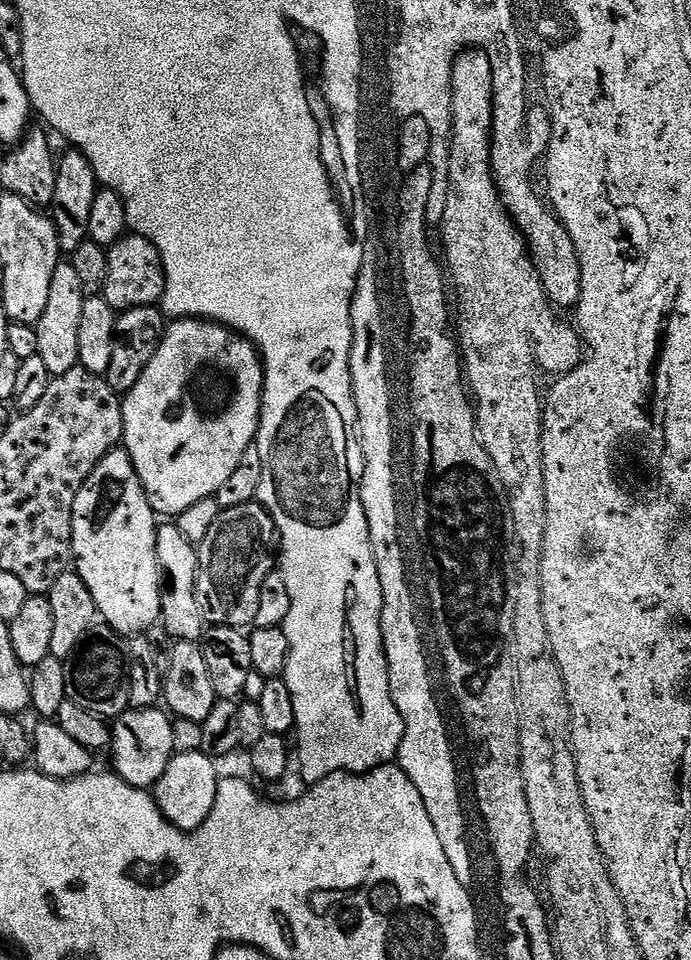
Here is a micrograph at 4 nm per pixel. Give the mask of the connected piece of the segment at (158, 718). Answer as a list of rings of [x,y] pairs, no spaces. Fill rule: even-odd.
[[[129,707],[127,712],[115,717],[111,725],[112,764],[115,775],[125,780],[130,786],[151,789],[166,770],[174,755],[173,717],[163,707],[134,708]]]

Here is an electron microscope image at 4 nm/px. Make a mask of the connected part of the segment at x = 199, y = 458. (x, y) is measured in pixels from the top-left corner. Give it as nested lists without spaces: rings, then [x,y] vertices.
[[[176,318],[165,327],[164,337],[160,345],[154,350],[154,356],[138,378],[136,385],[123,397],[124,405],[124,439],[122,447],[132,460],[134,470],[140,479],[140,485],[144,487],[146,498],[150,506],[161,517],[175,518],[182,514],[182,510],[190,510],[194,502],[211,500],[217,490],[222,486],[226,478],[239,466],[243,452],[254,444],[256,431],[260,425],[260,397],[264,395],[264,366],[260,359],[260,353],[256,351],[251,340],[241,333],[234,332],[223,324],[214,324],[210,320],[197,320],[195,318]]]

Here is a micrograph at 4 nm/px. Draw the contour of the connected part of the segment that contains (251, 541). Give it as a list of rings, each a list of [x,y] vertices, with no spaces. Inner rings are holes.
[[[251,502],[233,508],[221,508],[218,518],[214,518],[214,526],[206,533],[206,538],[198,545],[198,574],[196,575],[196,597],[198,610],[202,614],[205,625],[230,626],[241,630],[255,625],[258,614],[258,594],[262,590],[262,582],[266,582],[266,574],[274,571],[278,560],[278,533],[272,515],[259,504]]]

